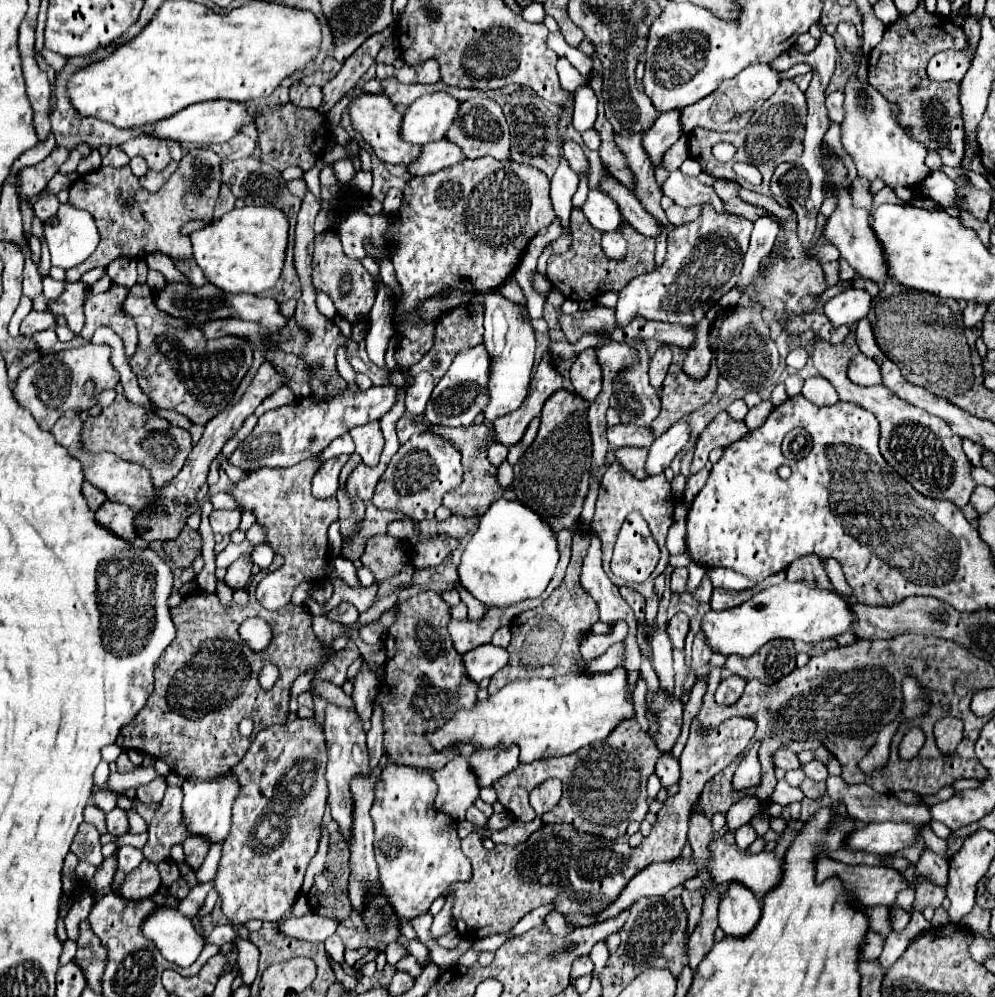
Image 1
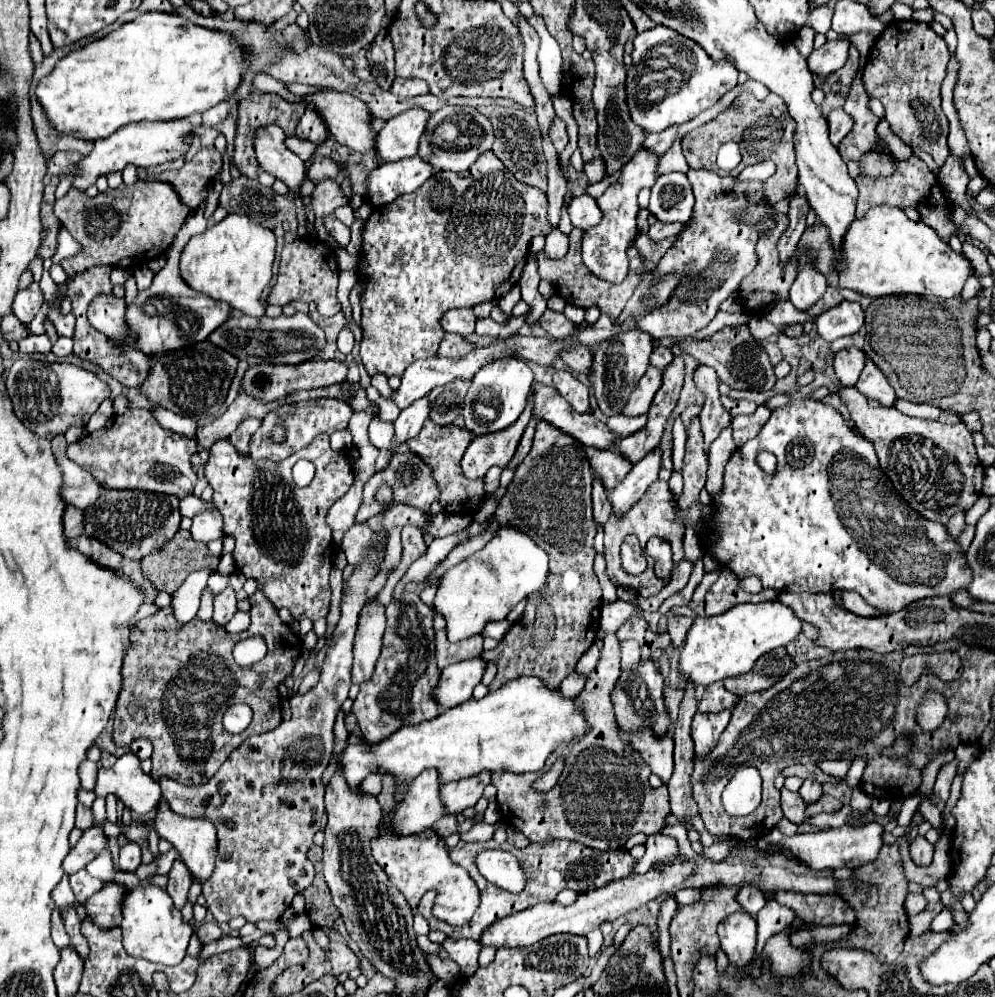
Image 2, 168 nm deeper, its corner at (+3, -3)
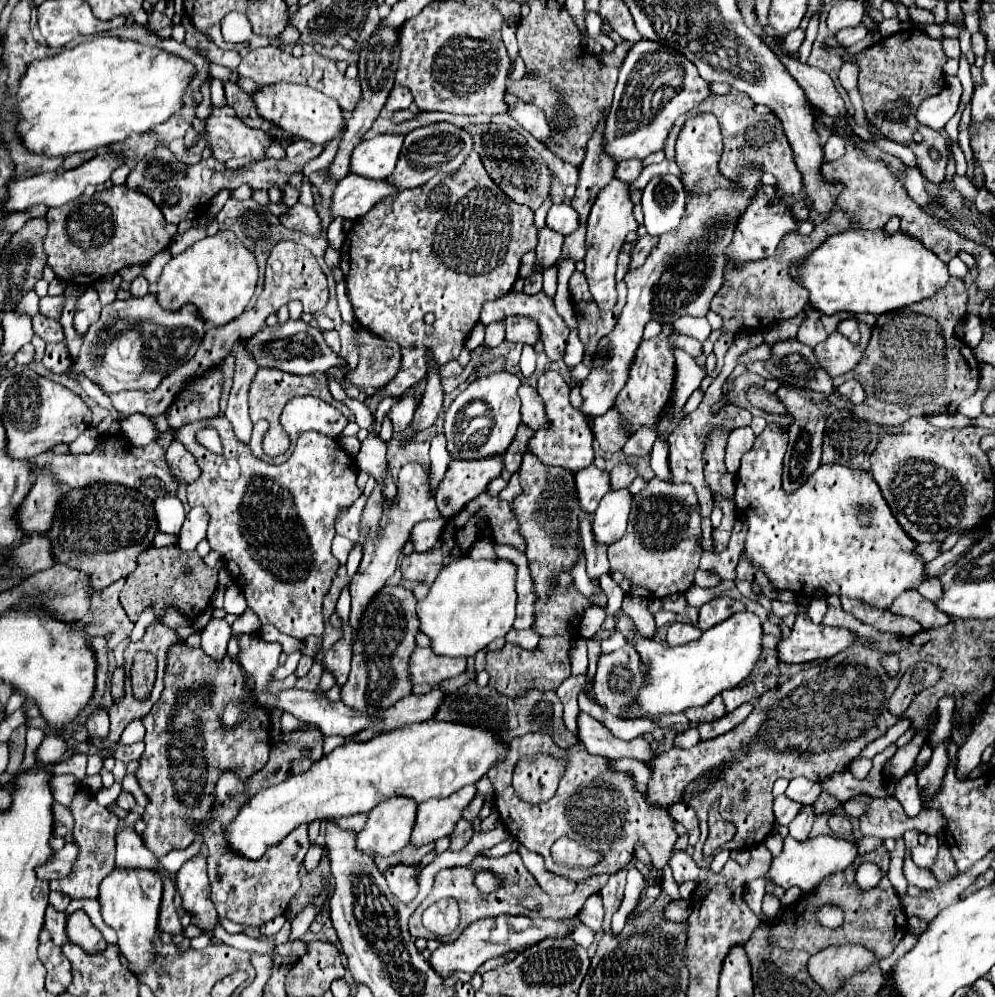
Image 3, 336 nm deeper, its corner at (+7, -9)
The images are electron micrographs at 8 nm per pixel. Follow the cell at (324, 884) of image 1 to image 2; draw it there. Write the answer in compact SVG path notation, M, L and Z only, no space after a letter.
M311 846L307 852L307 858L315 866L315 880L309 888L305 888L301 894L305 898L305 912L313 924L313 928L325 928L333 926L335 918L339 918L339 910L333 906L329 888L323 880L323 864L321 864L321 848Z

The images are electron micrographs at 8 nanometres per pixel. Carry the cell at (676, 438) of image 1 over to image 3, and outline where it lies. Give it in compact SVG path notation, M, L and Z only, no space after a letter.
M629 488L611 490L601 498L601 504L593 514L593 532L599 542L611 544L625 534L631 502L633 494Z

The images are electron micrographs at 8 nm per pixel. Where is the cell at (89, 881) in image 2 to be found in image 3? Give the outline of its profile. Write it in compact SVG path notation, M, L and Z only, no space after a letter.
M83 790L77 792L75 800L69 806L73 818L75 818L75 828L73 828L73 836L75 842L81 848L81 854L75 862L75 870L73 874L69 874L63 880L53 880L51 882L51 890L59 890L65 892L67 896L71 896L73 900L81 900L81 898L97 898L99 894L99 882L111 874L113 866L115 866L115 834L117 834L117 824L119 818L109 812L105 806L99 806L95 800L91 800L91 796Z

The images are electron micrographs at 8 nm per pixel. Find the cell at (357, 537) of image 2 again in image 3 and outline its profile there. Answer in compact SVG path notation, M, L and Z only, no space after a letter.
M335 536L333 540L333 556L339 560L339 564L345 564L347 562L347 556L353 548L353 542L349 538L343 538L343 536Z

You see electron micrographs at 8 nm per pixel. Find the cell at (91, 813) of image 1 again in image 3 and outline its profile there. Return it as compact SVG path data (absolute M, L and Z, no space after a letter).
M59 802L53 804L53 816L55 816L55 828L53 834L55 836L71 836L73 834L73 816L67 810L67 806L61 806Z

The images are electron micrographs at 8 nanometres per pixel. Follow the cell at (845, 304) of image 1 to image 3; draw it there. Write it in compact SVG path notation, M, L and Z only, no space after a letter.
M847 318L847 320L841 320L837 324L837 332L843 334L849 342L857 344L859 342L859 330L857 330L857 320L855 318Z

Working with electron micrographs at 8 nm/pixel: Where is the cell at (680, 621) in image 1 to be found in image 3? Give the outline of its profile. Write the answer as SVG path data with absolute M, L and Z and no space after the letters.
M673 622L673 624L669 624L669 630L667 630L667 644L679 646L679 644L691 642L699 636L701 636L699 628L691 626L691 624L683 624L683 622Z

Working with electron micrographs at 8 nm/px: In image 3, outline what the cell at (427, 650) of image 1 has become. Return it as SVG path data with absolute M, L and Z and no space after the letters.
M383 586L379 594L373 598L371 606L367 608L367 614L363 616L359 638L355 642L353 650L353 662L351 672L341 688L341 700L369 716L371 724L377 728L383 728L381 712L399 702L401 698L409 696L413 690L413 682L409 678L409 664L411 654L417 648L415 636L419 634L419 618L415 612L417 600L409 588L403 586Z

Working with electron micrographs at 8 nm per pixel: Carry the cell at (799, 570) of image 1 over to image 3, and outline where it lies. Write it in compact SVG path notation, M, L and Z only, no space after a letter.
M807 604L797 612L793 632L777 644L779 658L789 664L803 664L817 658L831 658L857 644L855 632L845 628L833 628L825 624L813 624L807 616Z

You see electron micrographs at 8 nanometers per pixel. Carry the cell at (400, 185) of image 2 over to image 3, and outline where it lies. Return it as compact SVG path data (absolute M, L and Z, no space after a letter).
M347 174L333 192L333 216L357 220L375 204L395 194L399 194L399 188L387 180Z

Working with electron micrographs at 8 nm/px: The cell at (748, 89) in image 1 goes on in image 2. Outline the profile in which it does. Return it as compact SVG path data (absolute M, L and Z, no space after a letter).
M677 126L667 128L665 132L659 132L659 134L649 134L649 136L645 136L641 148L649 150L649 152L655 152L655 156L663 156L669 150L669 146L673 144L675 136L677 136Z

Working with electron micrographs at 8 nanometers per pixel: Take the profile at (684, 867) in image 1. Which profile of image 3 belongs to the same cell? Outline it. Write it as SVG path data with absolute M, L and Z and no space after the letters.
M579 914L563 920L551 920L551 918L527 918L527 916L497 916L497 918L483 918L479 922L473 922L463 930L463 934L447 944L441 944L429 958L431 966L435 966L435 972L443 978L447 978L453 970L463 970L469 974L475 974L477 968L491 960L499 958L507 952L521 952L545 938L565 938L571 930L575 930L581 924Z

